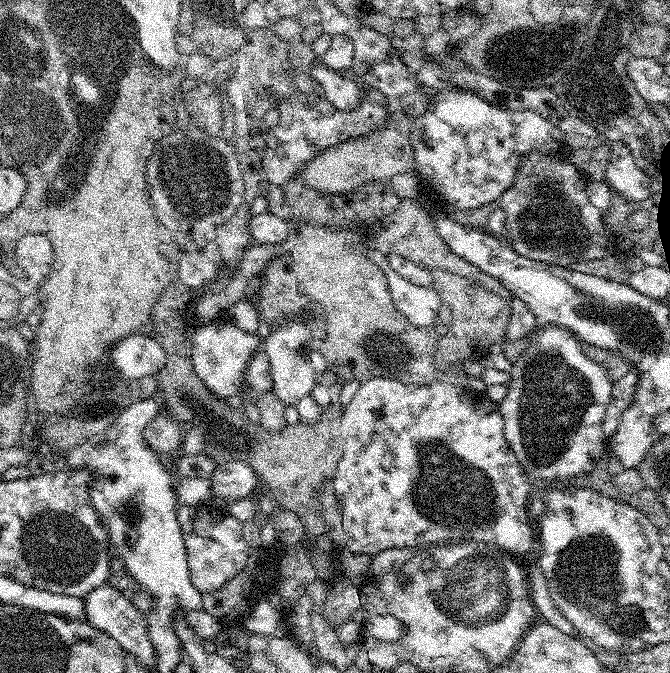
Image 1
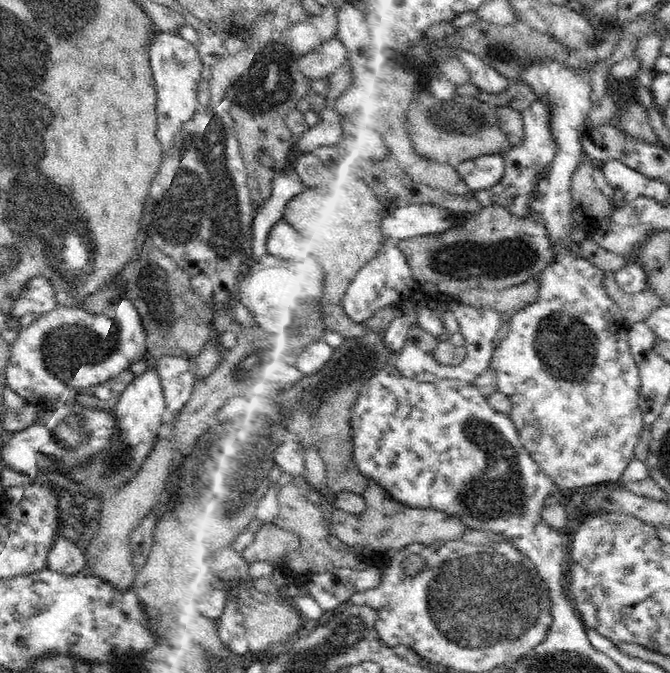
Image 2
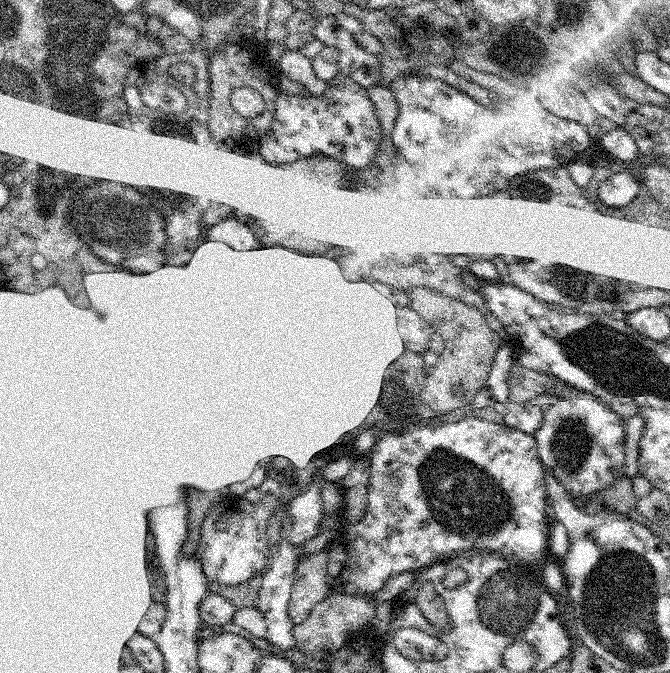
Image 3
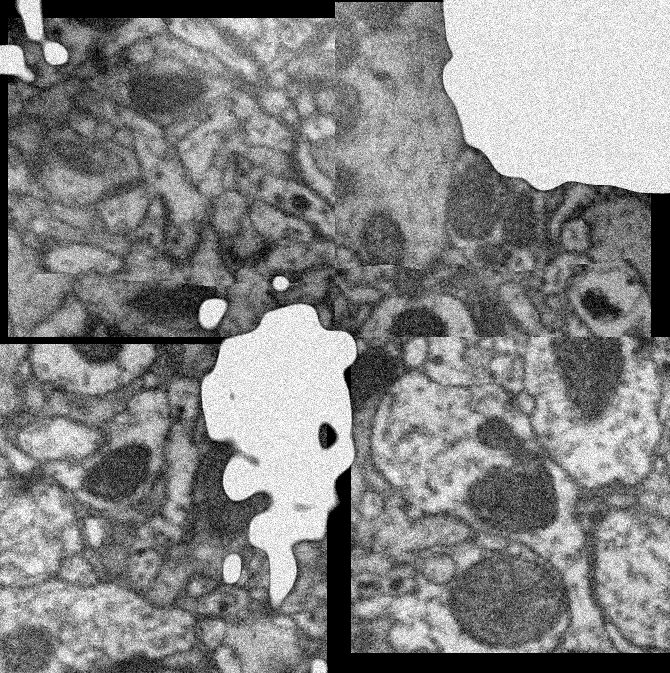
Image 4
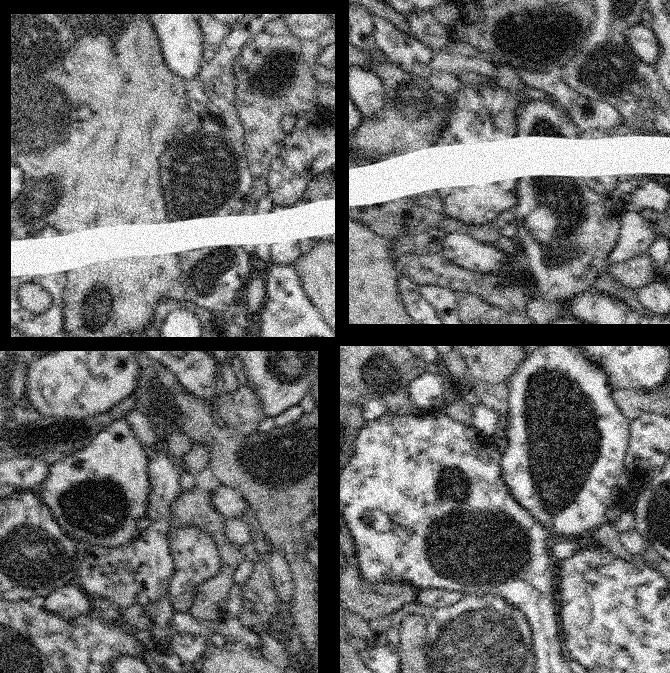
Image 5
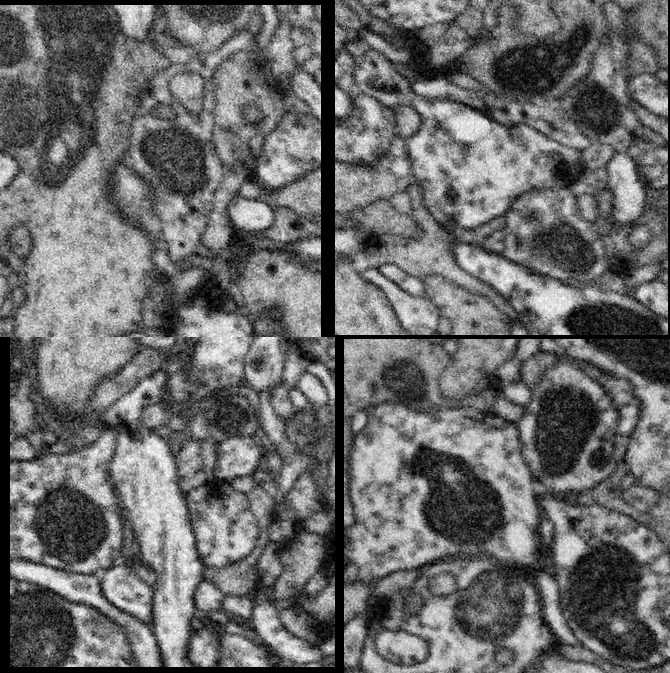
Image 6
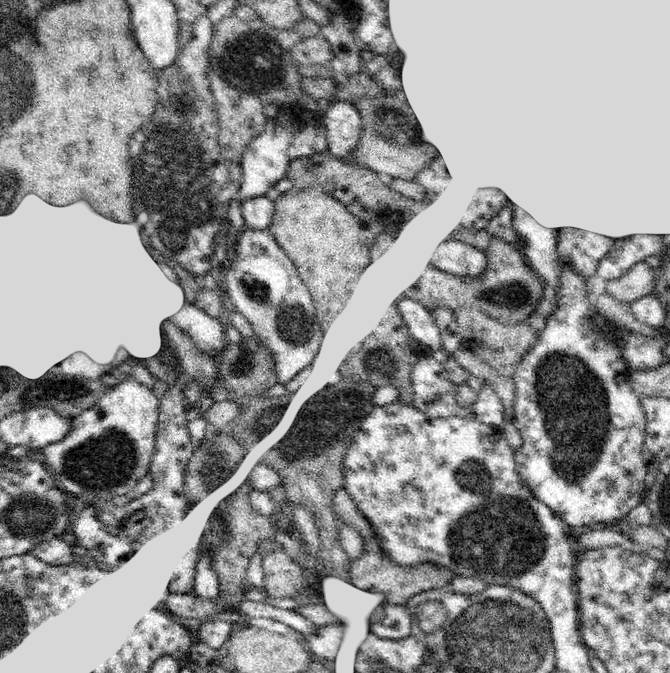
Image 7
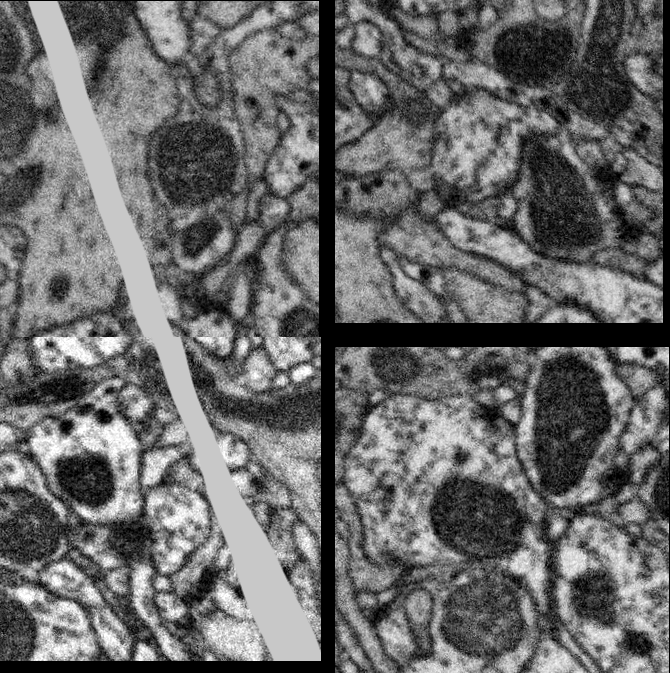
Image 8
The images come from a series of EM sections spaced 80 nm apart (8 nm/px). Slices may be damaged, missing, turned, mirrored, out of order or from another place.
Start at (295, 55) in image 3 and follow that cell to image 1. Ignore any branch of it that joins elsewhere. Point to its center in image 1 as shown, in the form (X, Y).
(345, 94)

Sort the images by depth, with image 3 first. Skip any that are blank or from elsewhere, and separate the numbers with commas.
3, 6, 1, 8, 5, 7, 4, 2

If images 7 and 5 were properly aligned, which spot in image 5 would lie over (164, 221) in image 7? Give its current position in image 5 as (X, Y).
(195, 267)

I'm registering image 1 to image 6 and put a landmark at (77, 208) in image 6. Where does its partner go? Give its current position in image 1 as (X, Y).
(94, 221)

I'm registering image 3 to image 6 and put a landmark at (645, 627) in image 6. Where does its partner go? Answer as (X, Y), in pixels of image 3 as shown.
(655, 637)

